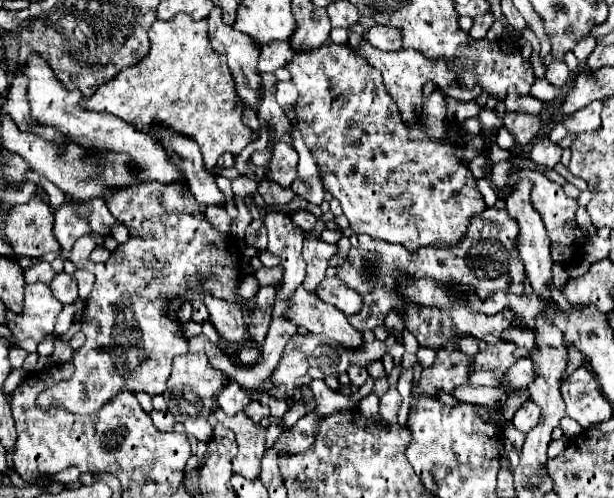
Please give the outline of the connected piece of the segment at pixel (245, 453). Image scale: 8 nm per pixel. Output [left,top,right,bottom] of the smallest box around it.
[214,411,264,479]

